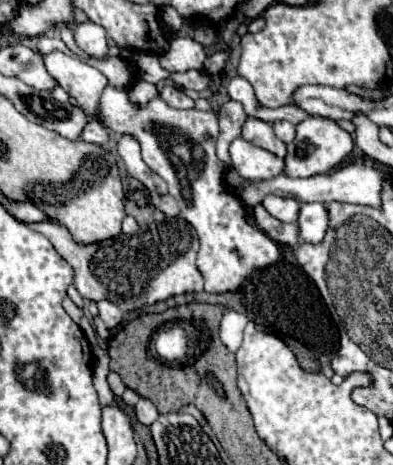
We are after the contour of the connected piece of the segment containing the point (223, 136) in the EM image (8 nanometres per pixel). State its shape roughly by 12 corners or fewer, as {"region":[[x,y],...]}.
{"region":[[235,100],[221,104],[217,156],[231,166],[227,150],[241,134],[243,106]]}

